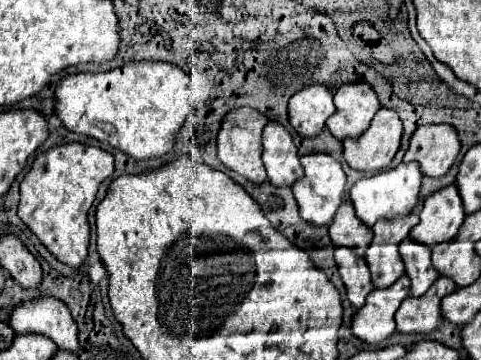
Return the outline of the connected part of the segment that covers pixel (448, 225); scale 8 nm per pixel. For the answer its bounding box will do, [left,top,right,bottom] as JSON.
[409,184,465,246]

